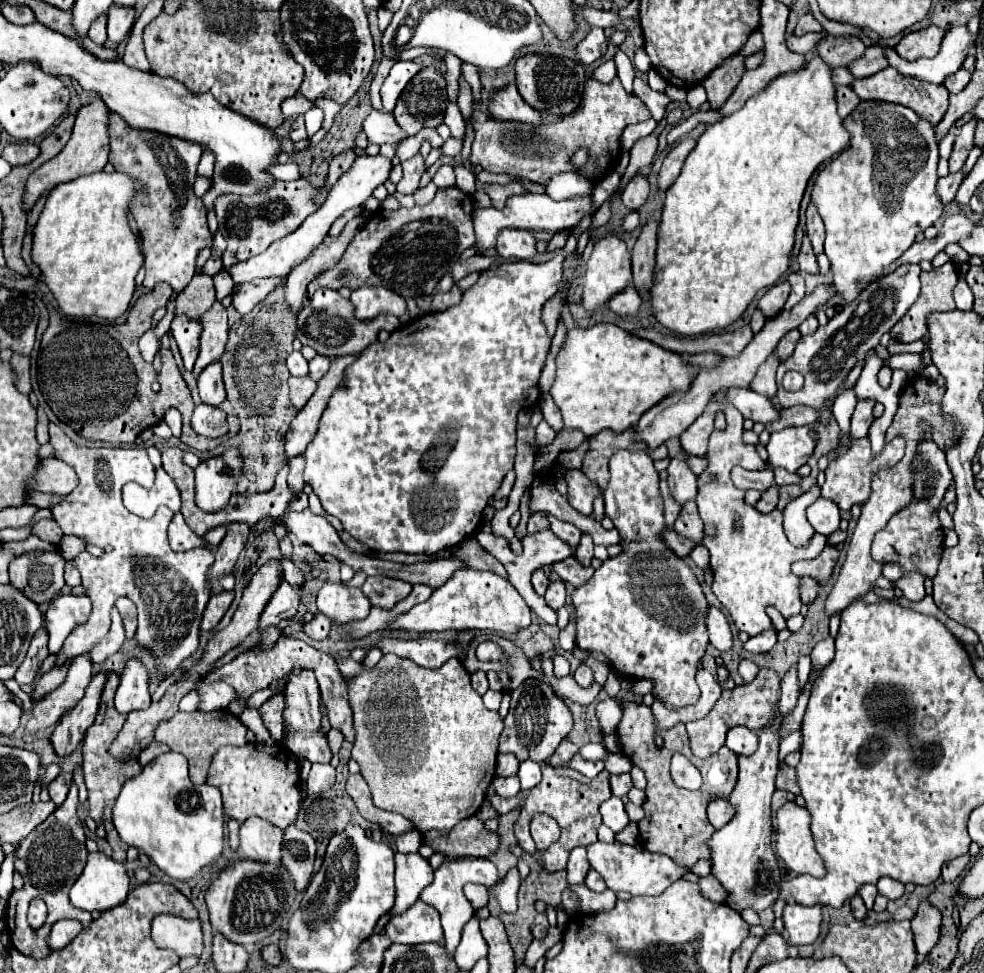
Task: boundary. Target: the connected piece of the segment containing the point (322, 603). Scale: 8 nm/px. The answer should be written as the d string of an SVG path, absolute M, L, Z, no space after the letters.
M332 581L324 583L324 587L318 591L316 605L320 613L340 623L366 619L372 607L368 603L368 597L362 593L362 589L348 587L344 583L332 583Z

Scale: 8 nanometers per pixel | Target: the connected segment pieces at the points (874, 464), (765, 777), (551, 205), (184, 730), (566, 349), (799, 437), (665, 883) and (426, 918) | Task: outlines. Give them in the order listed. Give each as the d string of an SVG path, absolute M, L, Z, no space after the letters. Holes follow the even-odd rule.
M844 433L838 439L838 445L826 455L830 463L828 463L828 469L826 469L826 483L822 485L822 495L836 501L842 511L850 511L854 505L862 505L870 497L872 477L880 469L888 469L894 463L898 463L902 459L902 455L904 455L904 439L900 439L900 437L884 443L884 449L878 455L872 455L868 437L852 439L850 433ZM840 449L842 449L842 455L840 455Z
M776 715L766 727L758 731L758 749L750 757L738 757L740 775L736 789L730 795L730 803L736 809L734 819L718 829L708 841L712 849L712 873L720 879L728 891L726 905L742 911L746 907L762 911L778 899L780 889L780 869L776 865L776 855L770 849L770 797L774 793L774 777L778 767L778 729L782 719Z
M524 193L524 195L508 197L504 209L496 209L496 207L476 209L472 213L474 231L476 231L476 251L484 253L488 249L494 249L496 247L496 237L502 229L528 229L532 233L540 233L540 231L558 233L566 227L574 227L590 211L590 199L592 197L576 197L576 199L554 201L548 195Z
M220 709L214 713L202 713L202 711L194 711L194 713L176 713L172 719L168 721L160 721L158 729L156 729L156 741L166 743L170 747L170 751L182 753L188 763L190 763L190 779L194 785L202 785L206 781L206 773L208 773L208 765L212 755L216 753L218 747L222 745L246 745L246 727L242 725L242 721L232 715L228 709Z
M598 323L586 329L582 327L568 329L566 339L556 355L556 377L548 393L552 395L556 407L562 413L564 429L580 429L586 437L590 437L602 429L626 431L640 419L640 415L646 409L656 405L668 393L688 389L696 373L698 373L698 367L692 367L686 361L682 361L678 353L664 351L656 343L630 335L628 331L616 325Z
M814 425L788 427L782 431L774 431L766 445L768 465L772 469L782 467L790 473L796 473L814 451L816 439L810 437L812 429L814 429Z
M596 841L586 847L588 861L592 869L596 869L606 885L612 891L628 891L630 895L660 895L666 887L670 887L674 881L682 879L686 873L690 873L690 867L680 867L678 863L672 863L666 855L644 851L644 847L638 845L626 845L626 843L602 843Z
M418 899L412 907L408 907L406 913L392 917L384 931L388 933L392 943L438 943L442 939L440 913L432 905L426 905Z

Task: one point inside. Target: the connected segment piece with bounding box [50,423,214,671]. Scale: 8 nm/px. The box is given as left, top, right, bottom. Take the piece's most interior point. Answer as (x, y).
(170, 590)

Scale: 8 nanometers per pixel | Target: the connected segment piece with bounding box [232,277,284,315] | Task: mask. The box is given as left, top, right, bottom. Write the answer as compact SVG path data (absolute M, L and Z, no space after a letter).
M272 277L272 279L254 279L250 283L244 283L240 287L240 291L234 295L232 305L236 307L238 313L246 315L250 313L260 301L264 301L270 291L276 289L276 285L280 285L284 281L284 277Z

